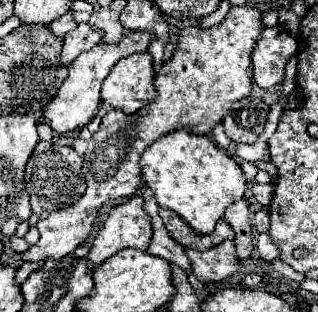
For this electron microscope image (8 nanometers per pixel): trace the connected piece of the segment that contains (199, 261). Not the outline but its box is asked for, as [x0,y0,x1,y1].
[186,240,238,282]

